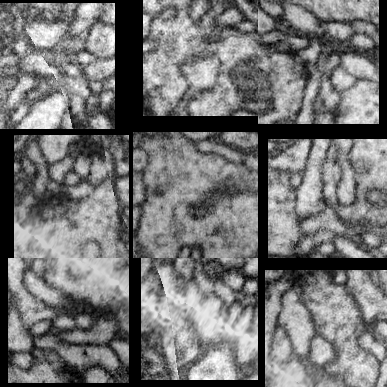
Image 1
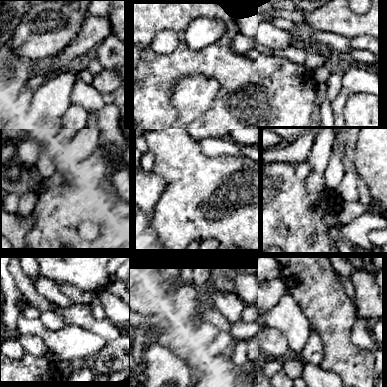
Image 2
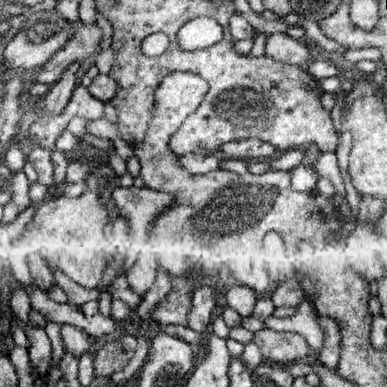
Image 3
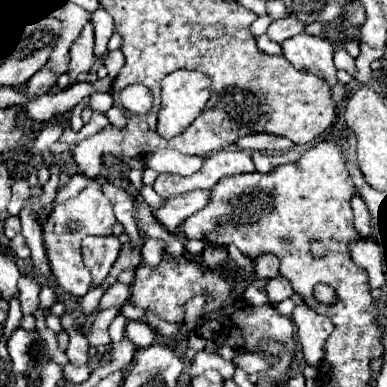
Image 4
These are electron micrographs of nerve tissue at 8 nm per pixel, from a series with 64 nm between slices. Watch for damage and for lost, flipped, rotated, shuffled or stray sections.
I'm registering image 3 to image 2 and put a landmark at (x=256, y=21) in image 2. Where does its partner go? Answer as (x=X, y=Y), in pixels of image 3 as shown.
(x=247, y=25)

